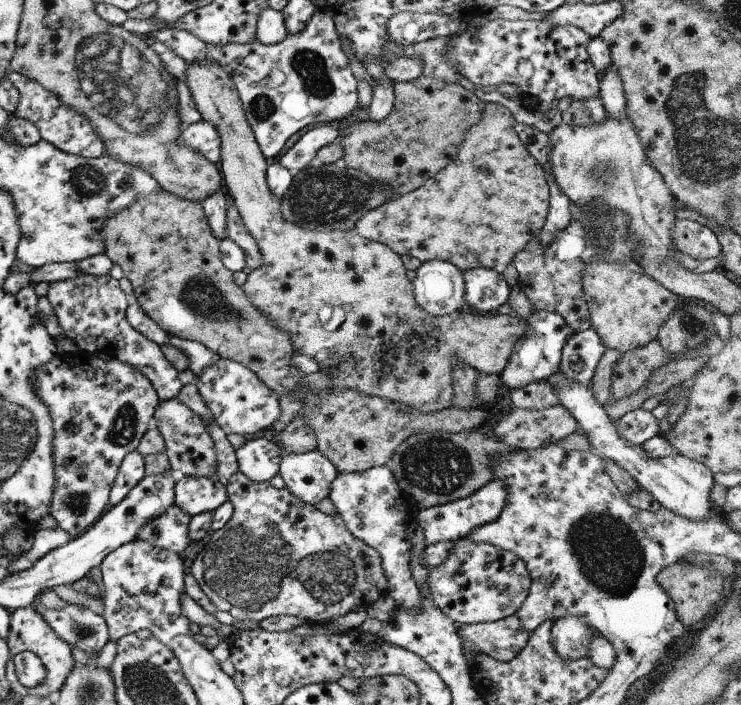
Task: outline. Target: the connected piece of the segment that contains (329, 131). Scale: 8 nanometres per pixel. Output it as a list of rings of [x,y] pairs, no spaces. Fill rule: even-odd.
[[[324,123],[308,129],[300,138],[279,158],[279,163],[293,175],[315,163],[318,150],[323,146],[338,141],[336,124]]]

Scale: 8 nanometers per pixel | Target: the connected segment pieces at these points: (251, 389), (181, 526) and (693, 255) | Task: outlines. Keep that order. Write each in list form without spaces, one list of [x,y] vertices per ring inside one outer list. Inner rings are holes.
[[[218,359],[214,364],[202,369],[195,384],[213,420],[227,435],[254,436],[271,428],[280,416],[280,396],[267,387],[257,374],[238,361]]]
[[[174,502],[162,514],[142,525],[135,540],[179,555],[191,542],[188,536],[191,518]]]
[[[678,219],[673,226],[673,245],[690,261],[722,256],[721,244],[710,227],[690,219]]]

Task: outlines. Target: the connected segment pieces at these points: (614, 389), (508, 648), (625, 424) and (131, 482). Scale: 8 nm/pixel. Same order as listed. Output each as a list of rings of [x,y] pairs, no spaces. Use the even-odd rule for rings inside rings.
[[[657,340],[626,351],[616,363],[611,376],[610,392],[614,399],[627,397],[647,384],[653,370],[664,366],[672,356]]]
[[[514,614],[489,623],[470,623],[458,626],[458,634],[462,640],[463,652],[468,664],[473,663],[473,656],[484,653],[499,661],[509,661],[526,646],[529,632],[522,626],[520,619]]]
[[[641,407],[621,416],[618,424],[619,434],[632,445],[641,446],[643,442],[661,434],[660,421]]]
[[[134,449],[125,456],[119,466],[109,494],[109,507],[122,502],[126,495],[144,478],[144,475],[146,475],[145,460],[137,449]]]

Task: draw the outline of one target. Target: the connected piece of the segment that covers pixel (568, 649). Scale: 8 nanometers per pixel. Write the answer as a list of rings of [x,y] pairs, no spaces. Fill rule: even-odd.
[[[564,617],[553,622],[551,643],[563,659],[575,661],[585,657],[590,639],[596,634],[580,617]]]

